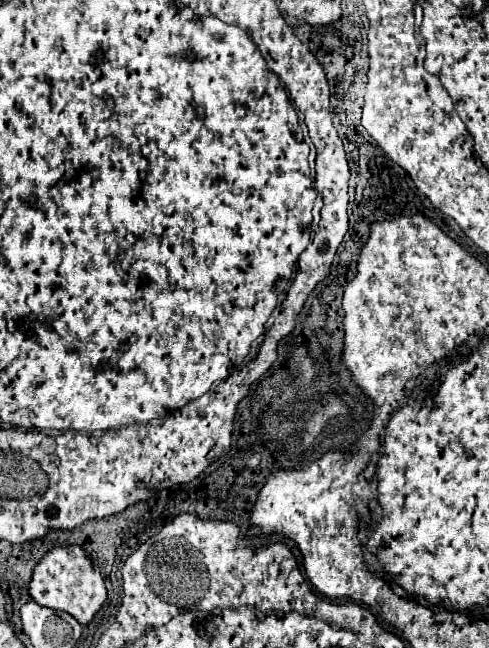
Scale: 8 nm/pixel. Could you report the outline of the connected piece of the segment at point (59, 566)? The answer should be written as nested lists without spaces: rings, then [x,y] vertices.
[[[55,544],[33,568],[29,594],[41,606],[65,610],[71,616],[75,616],[81,624],[91,622],[91,618],[95,616],[95,612],[101,608],[101,604],[107,598],[107,590],[105,590],[105,582],[101,574],[93,568],[85,548],[79,544],[69,544],[67,548],[61,548],[59,544]]]

